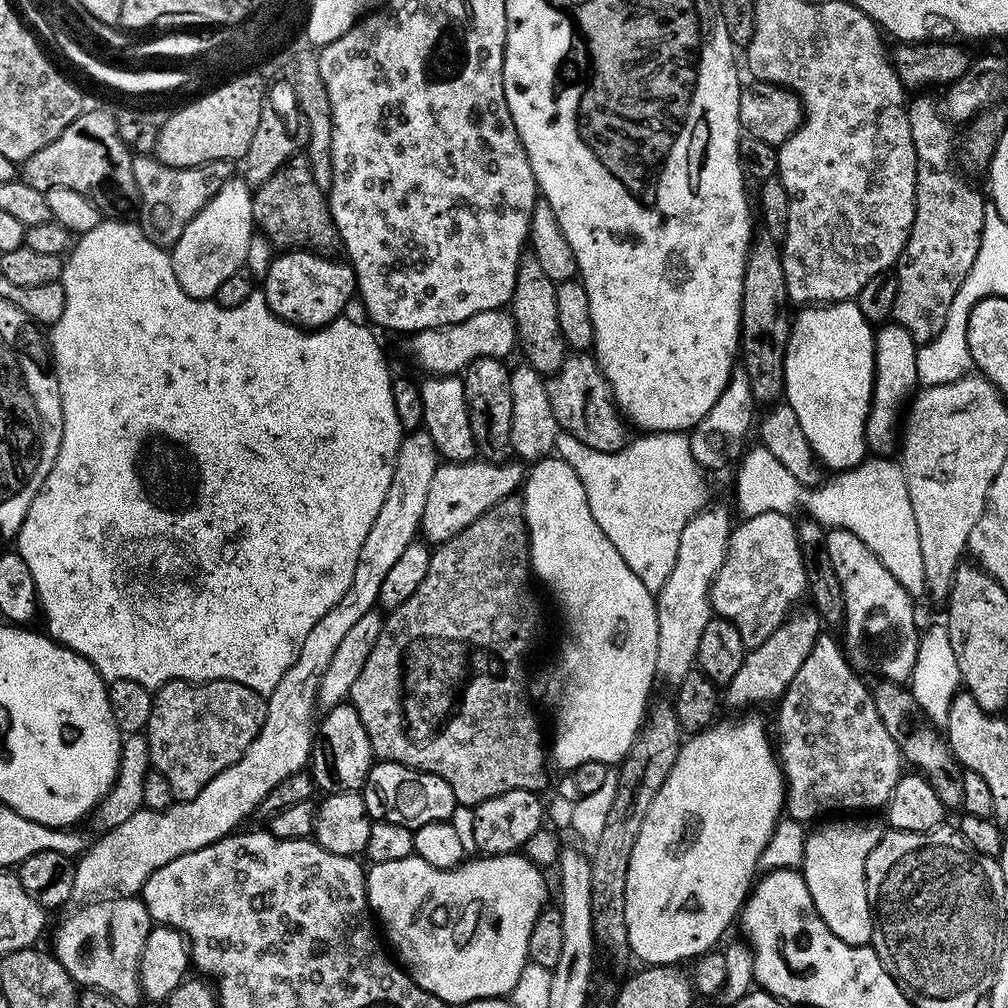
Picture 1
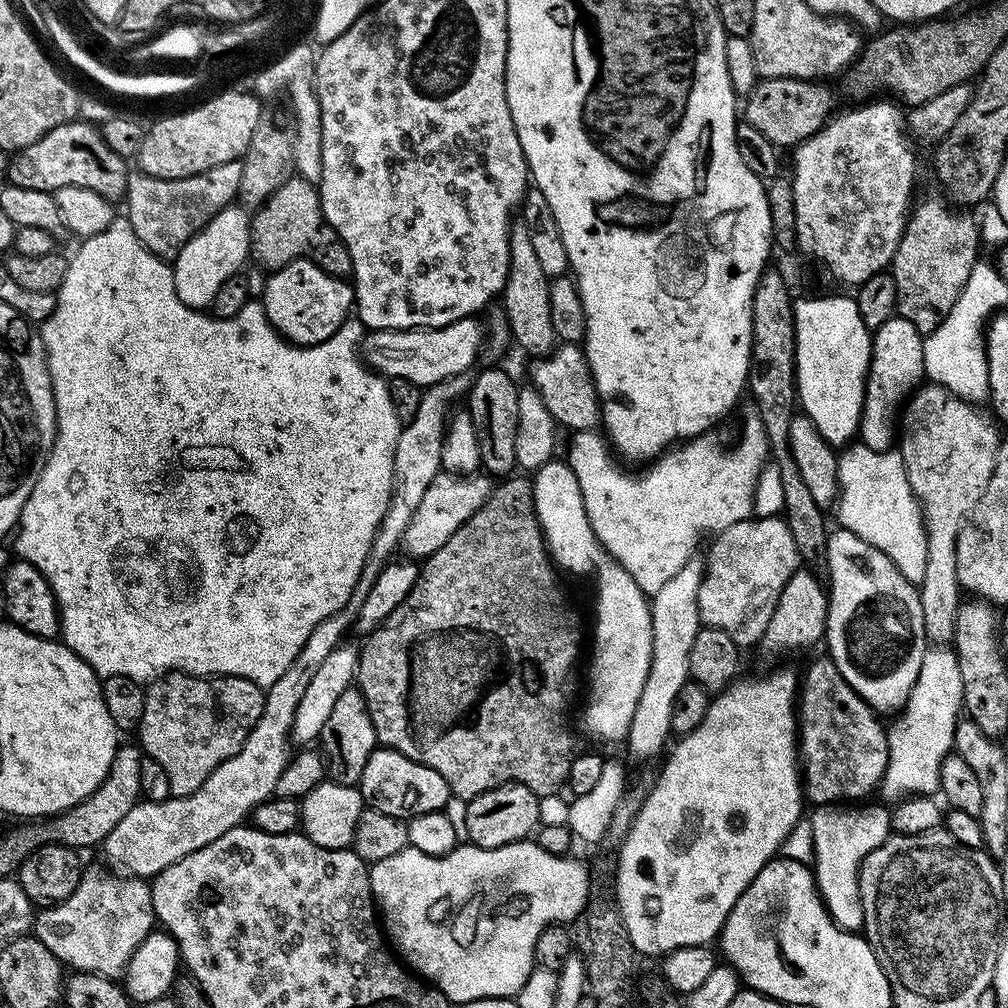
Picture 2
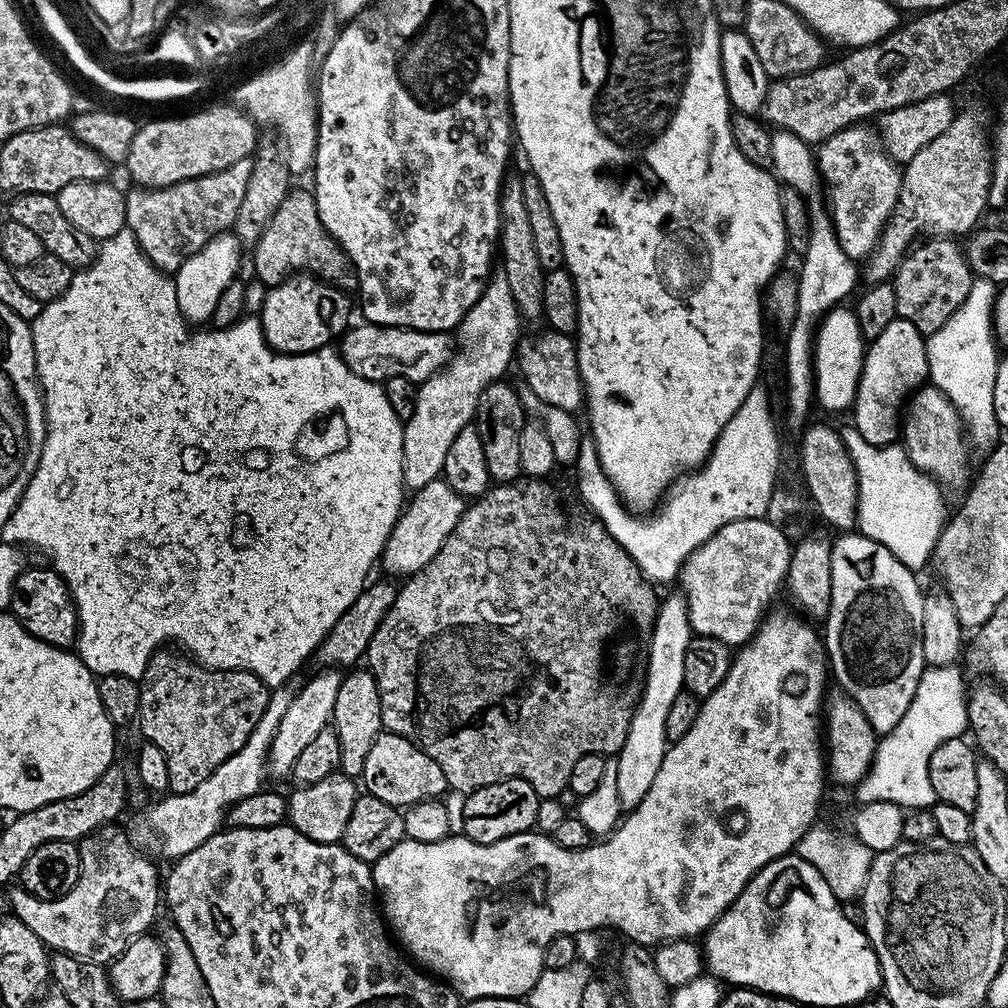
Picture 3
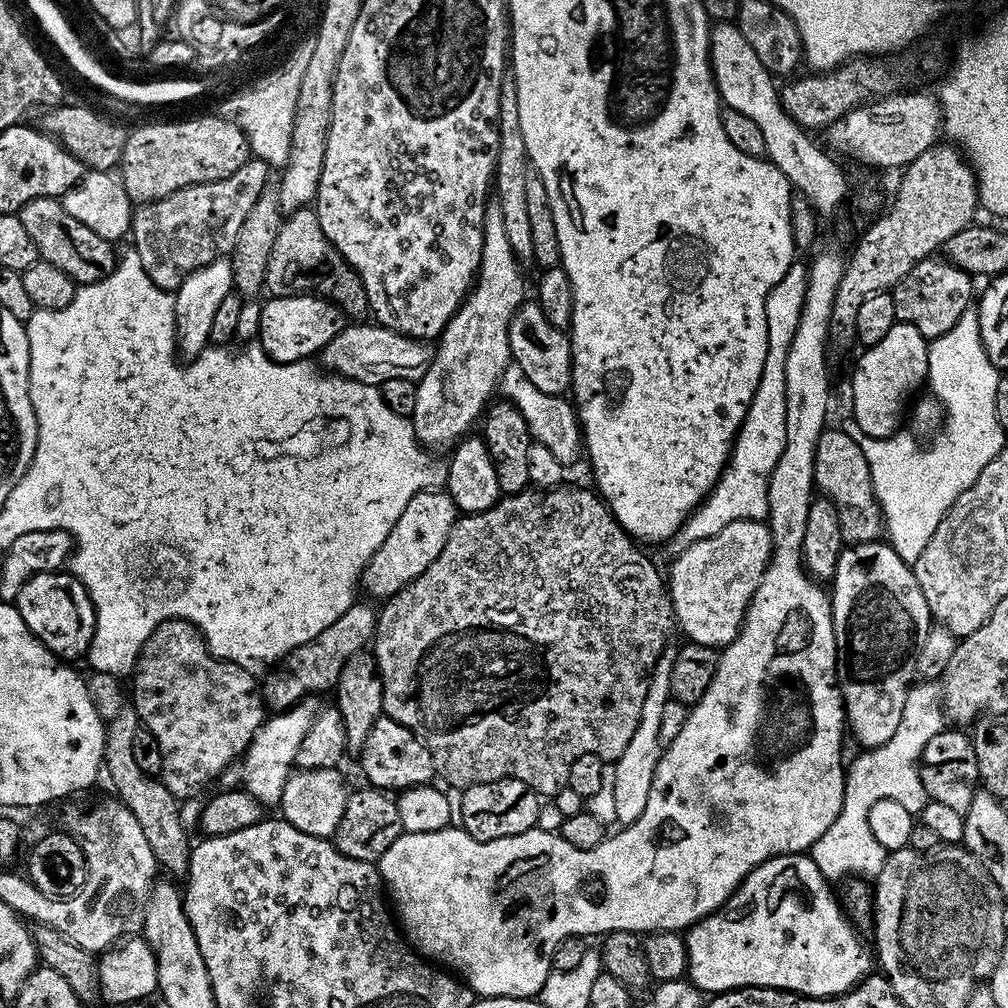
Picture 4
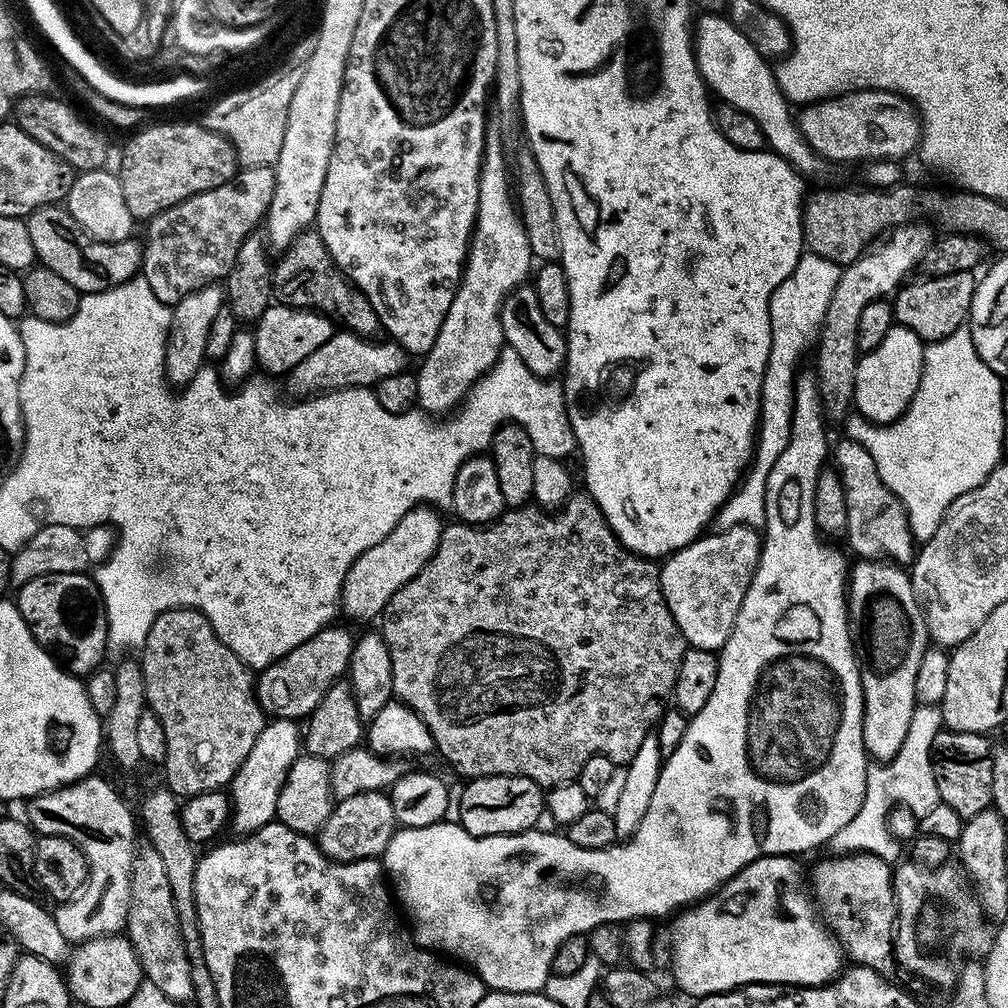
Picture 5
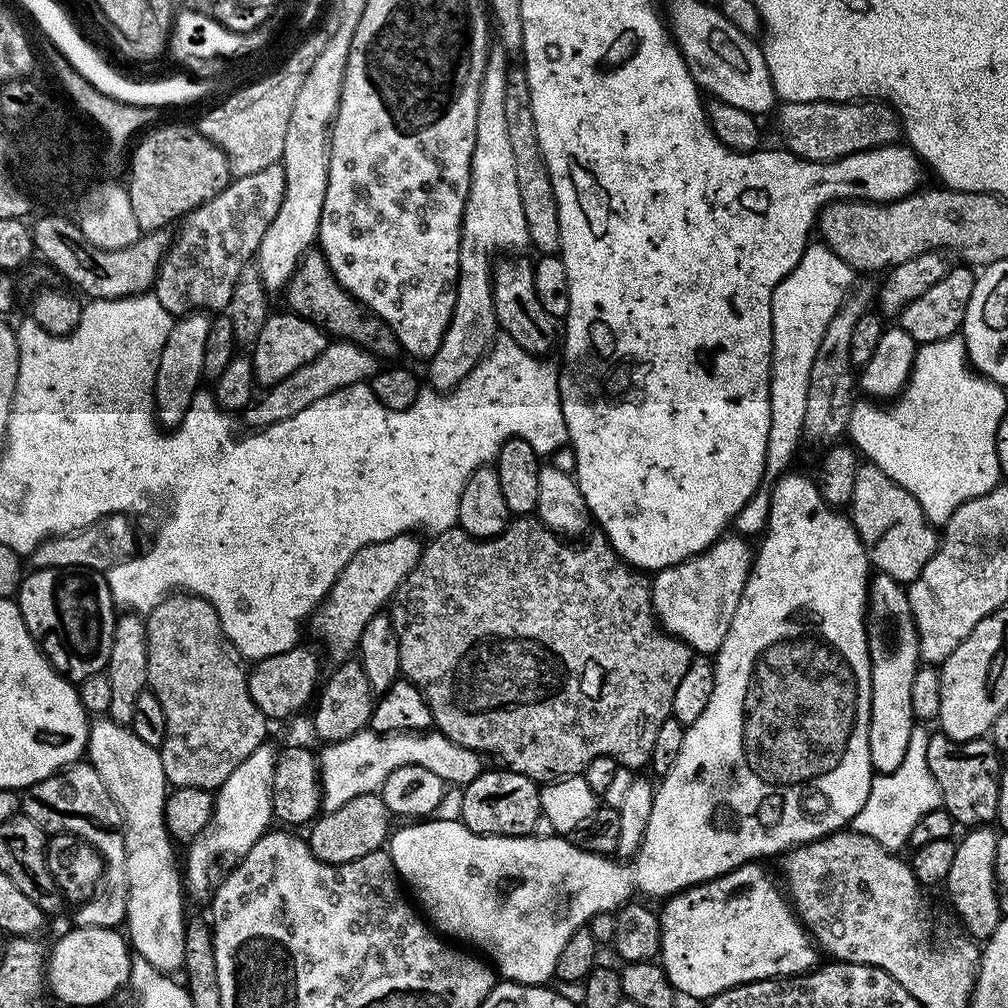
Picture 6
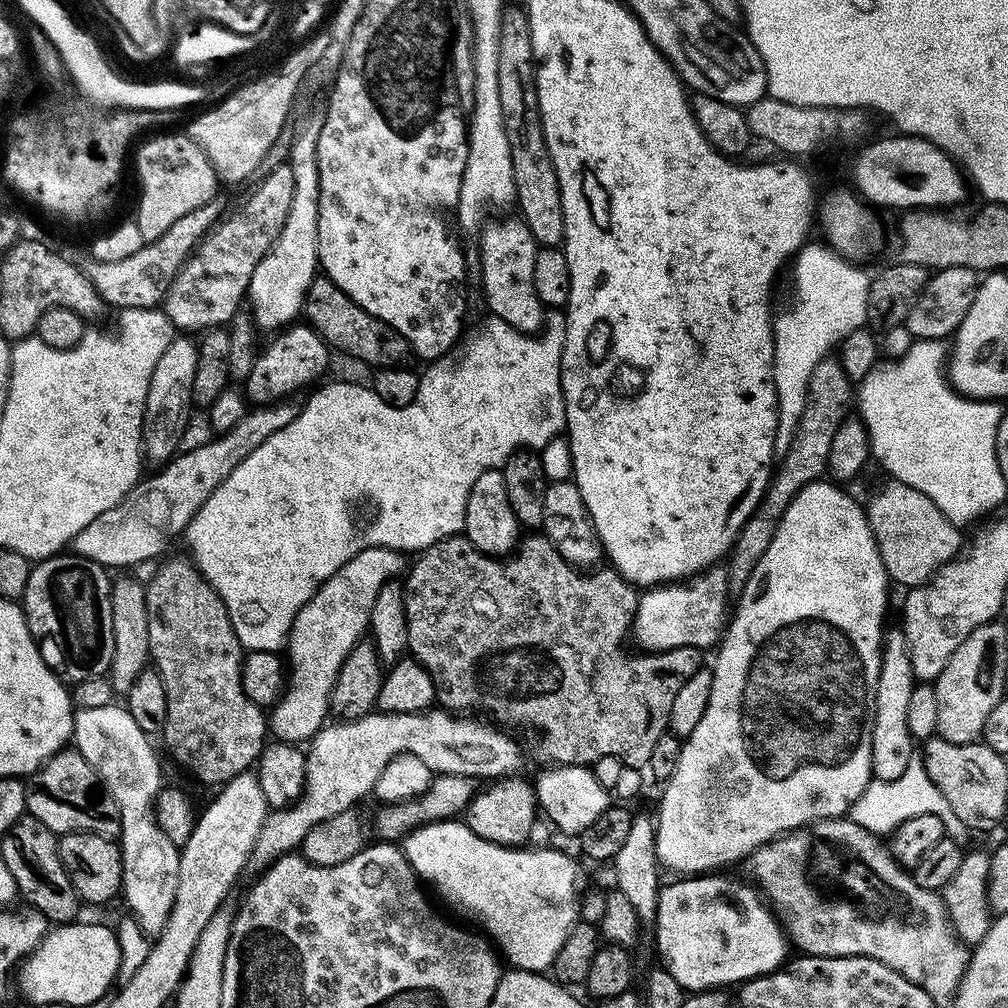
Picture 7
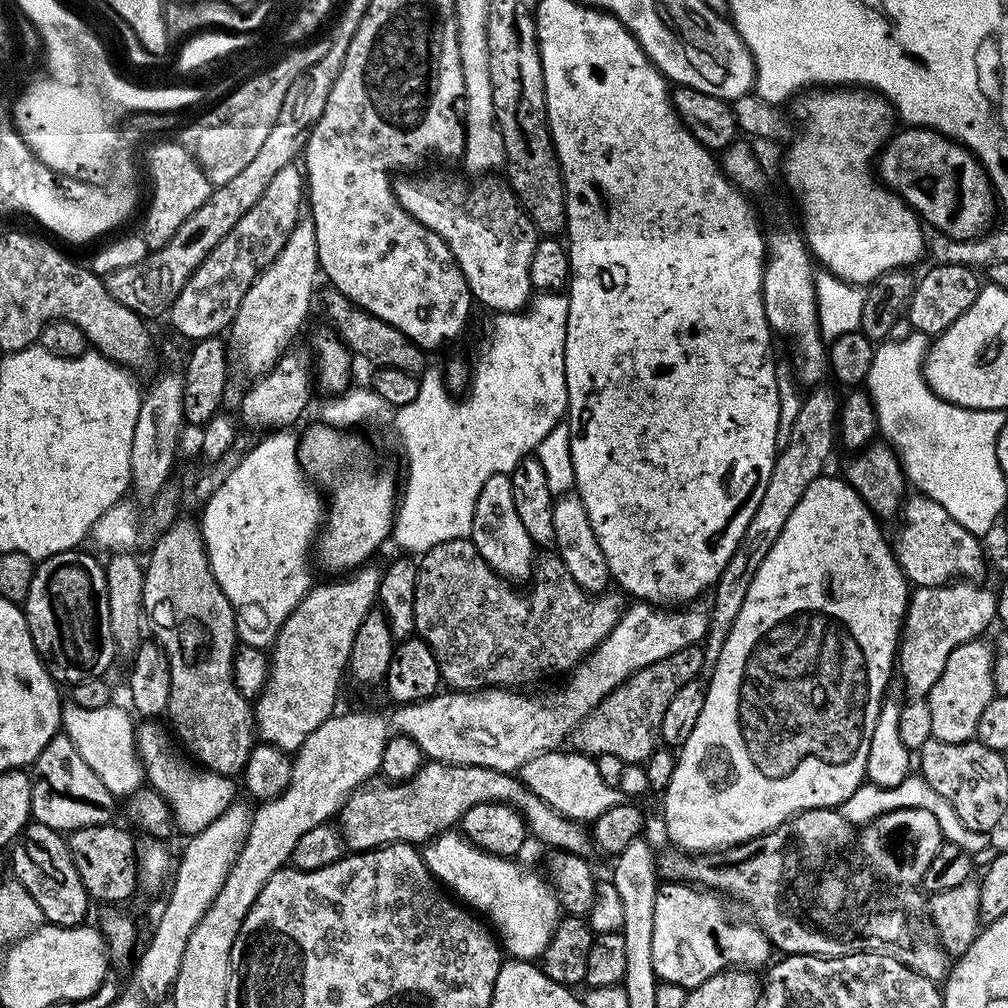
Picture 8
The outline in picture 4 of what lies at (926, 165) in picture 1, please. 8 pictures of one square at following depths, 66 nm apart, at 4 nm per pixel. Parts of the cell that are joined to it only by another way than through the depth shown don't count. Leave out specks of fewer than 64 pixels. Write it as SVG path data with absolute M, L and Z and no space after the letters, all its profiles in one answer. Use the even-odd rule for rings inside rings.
M929 258L918 262L910 270L910 274L906 274L906 278L902 278L895 288L891 289L896 319L914 326L915 330L929 341L936 340L954 327L963 312L970 308L974 300L972 284L973 277L958 270L958 266L946 259Z

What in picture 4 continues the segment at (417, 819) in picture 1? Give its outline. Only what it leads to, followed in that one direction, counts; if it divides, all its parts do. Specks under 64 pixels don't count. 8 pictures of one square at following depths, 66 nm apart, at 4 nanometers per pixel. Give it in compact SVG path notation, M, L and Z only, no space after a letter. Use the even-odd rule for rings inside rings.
M386 715L376 719L366 734L364 747L359 749L360 768L369 785L381 790L403 790L419 784L432 784L437 775L436 763L424 741L402 722L396 722Z

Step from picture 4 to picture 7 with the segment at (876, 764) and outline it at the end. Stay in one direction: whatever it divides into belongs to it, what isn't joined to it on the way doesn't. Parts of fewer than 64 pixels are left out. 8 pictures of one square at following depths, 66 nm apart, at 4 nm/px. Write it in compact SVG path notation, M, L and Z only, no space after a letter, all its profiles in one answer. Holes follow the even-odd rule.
M913 758L910 766L906 766L906 771L898 778L869 780L866 790L852 803L850 809L850 819L855 824L877 834L891 834L902 822L922 814L938 817L944 824L947 839L954 840L961 846L967 845L970 830L966 822L962 822L962 818L958 818L958 814L950 810L950 802L946 802L946 798L942 798L942 790L938 790L938 786L930 782L930 774L926 774L926 766L920 758Z

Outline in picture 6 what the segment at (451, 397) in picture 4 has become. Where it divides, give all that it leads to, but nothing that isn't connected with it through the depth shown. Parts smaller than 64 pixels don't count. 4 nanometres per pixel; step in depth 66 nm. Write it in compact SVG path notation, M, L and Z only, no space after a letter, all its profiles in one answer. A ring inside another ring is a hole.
M500 46L489 47L486 70L478 94L478 122L474 138L474 154L470 166L470 190L464 207L458 246L460 277L456 283L456 301L450 326L442 338L442 346L427 361L428 380L433 389L456 388L470 370L491 348L498 335L492 274L496 252L503 248L529 247L526 213L522 211L522 194L518 194L518 174L514 167L514 150L506 127L506 82L509 57Z

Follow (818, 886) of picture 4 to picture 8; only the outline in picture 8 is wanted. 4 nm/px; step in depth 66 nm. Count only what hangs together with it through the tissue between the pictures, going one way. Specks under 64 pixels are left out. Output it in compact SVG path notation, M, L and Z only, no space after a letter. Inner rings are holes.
M664 882L659 885L654 902L654 970L661 981L674 982L691 990L706 982L706 978L733 966L740 970L756 970L759 964L769 963L768 955L773 955L774 949L764 937L764 931L757 928L751 919L732 920L723 902L717 893L699 886L683 882Z

